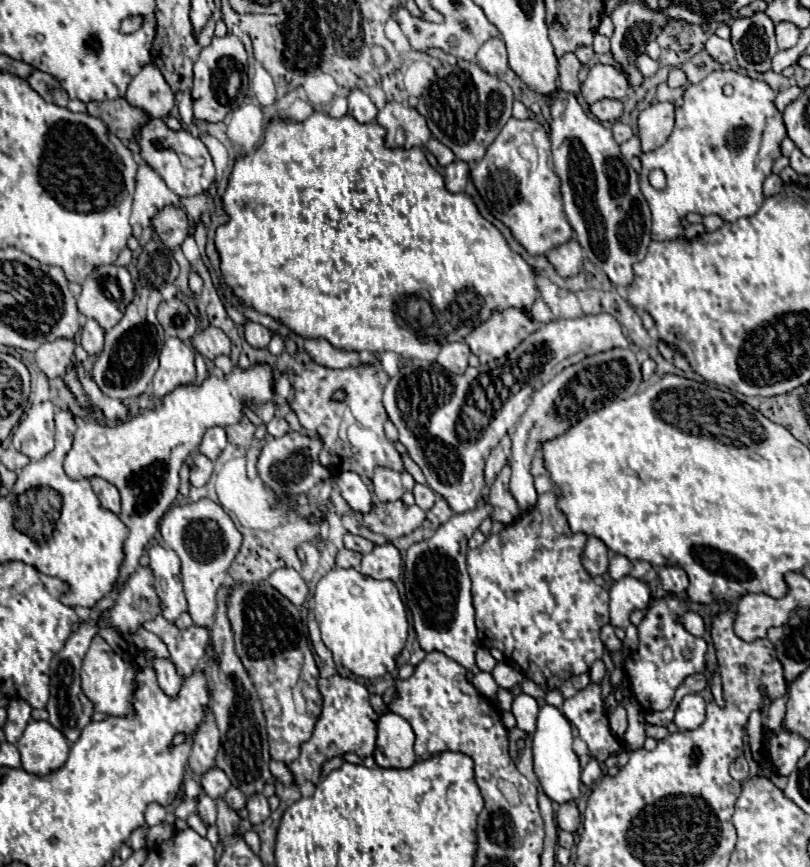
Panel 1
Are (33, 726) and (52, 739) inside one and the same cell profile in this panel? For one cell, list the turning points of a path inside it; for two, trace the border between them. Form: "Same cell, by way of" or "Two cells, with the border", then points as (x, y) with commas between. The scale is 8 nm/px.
Same cell, by way of (43, 732)

